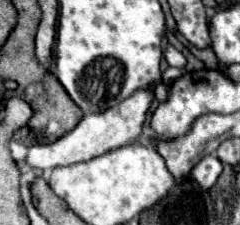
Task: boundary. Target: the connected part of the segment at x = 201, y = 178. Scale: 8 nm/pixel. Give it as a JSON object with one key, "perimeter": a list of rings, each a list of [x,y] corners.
{"perimeter":[[[207,155],[203,157],[191,171],[191,177],[203,187],[203,189],[211,189],[217,181],[217,177],[221,175],[223,165],[215,155]]]}

